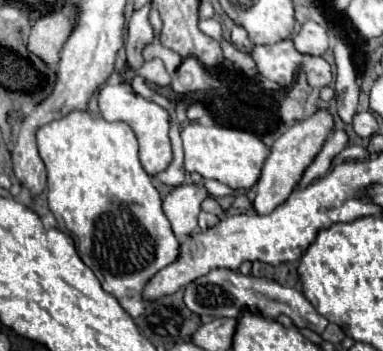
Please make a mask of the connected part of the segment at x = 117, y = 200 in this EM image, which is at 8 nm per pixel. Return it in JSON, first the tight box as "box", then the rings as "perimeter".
{"box":[36,111,180,319],"perimeter":[[[72,111],[52,121],[36,133],[40,157],[46,165],[48,207],[58,227],[74,239],[80,259],[96,273],[102,289],[118,299],[118,303],[136,319],[144,313],[144,287],[164,267],[180,255],[180,243],[172,233],[170,221],[162,211],[162,199],[152,185],[152,177],[138,159],[138,143],[126,123],[106,123],[94,119],[88,111]]]}

